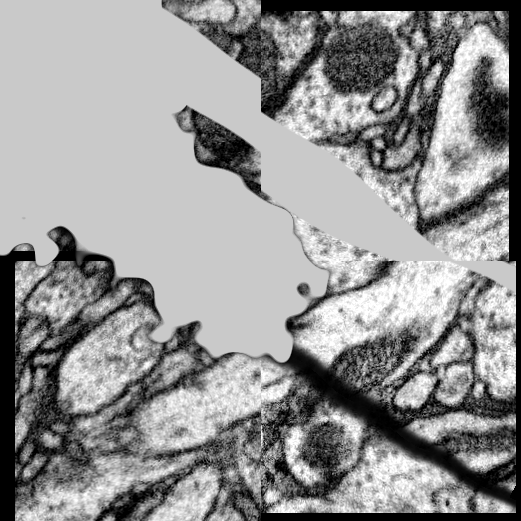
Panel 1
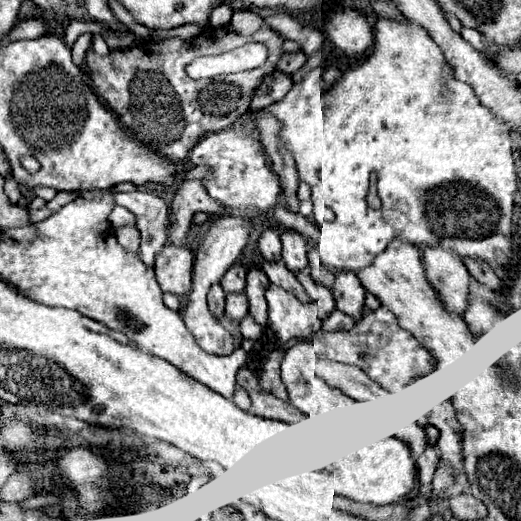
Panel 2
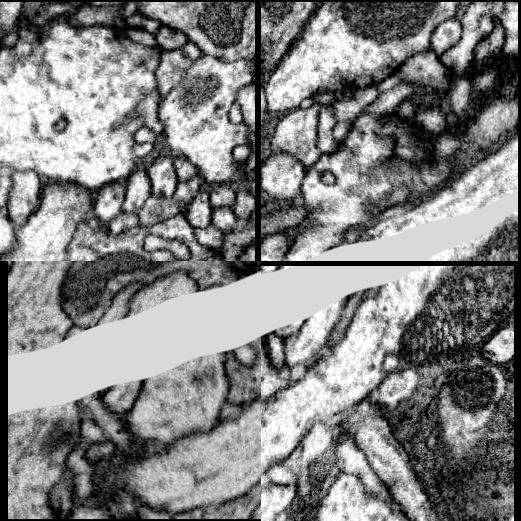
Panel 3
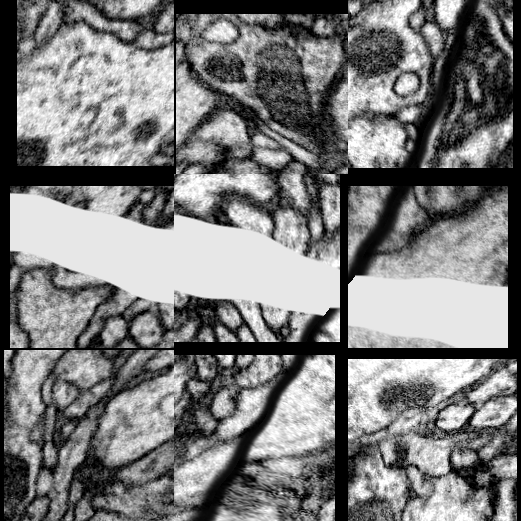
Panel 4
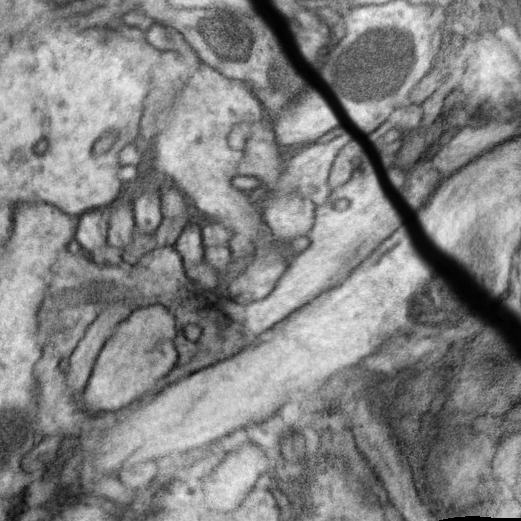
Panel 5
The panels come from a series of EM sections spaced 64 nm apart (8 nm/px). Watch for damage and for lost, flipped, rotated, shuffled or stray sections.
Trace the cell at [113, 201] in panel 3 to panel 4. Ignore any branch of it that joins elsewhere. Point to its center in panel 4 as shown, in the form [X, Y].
[116, 332]

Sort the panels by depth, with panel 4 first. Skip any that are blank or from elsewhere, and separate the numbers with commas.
4, 1, 2, 5, 3

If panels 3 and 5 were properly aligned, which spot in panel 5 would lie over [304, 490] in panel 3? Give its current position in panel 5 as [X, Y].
[289, 460]

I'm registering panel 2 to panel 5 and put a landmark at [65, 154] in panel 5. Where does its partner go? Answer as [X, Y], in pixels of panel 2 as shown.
[357, 213]

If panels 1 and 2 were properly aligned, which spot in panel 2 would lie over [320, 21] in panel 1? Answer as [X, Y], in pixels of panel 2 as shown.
[84, 63]

